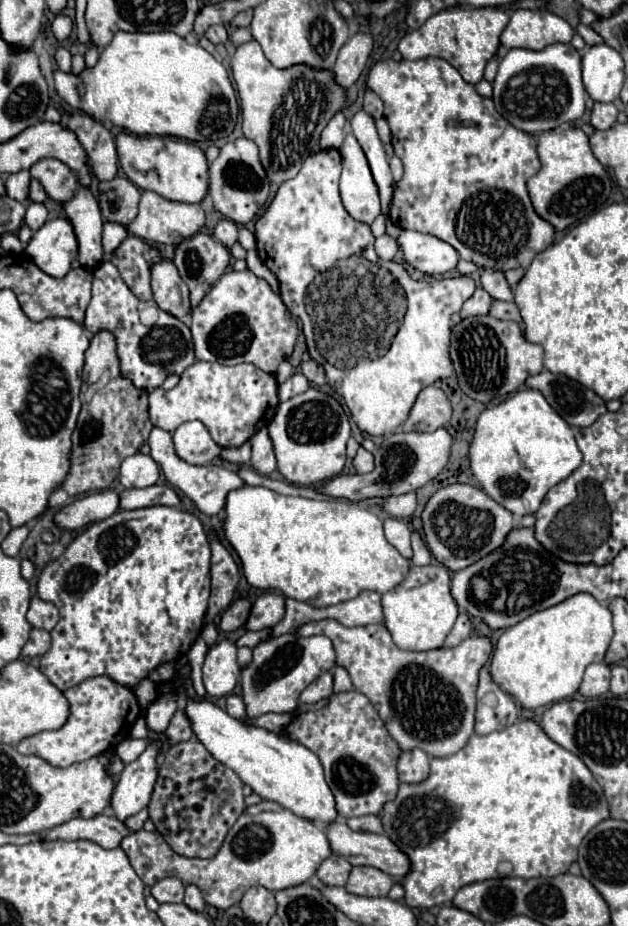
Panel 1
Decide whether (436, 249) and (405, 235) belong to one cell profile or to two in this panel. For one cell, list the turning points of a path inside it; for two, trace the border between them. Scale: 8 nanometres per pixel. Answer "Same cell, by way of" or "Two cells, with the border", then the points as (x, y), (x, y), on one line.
Same cell, by way of (418, 252)

